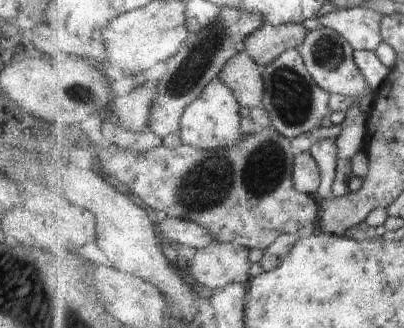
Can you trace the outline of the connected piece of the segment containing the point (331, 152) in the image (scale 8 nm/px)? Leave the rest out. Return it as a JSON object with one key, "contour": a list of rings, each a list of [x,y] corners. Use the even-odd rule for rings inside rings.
{"contour":[[[325,138],[311,146],[310,151],[319,162],[319,168],[323,172],[322,183],[317,194],[323,199],[333,196],[333,184],[336,184],[336,176],[339,166],[339,144],[338,138]]]}

